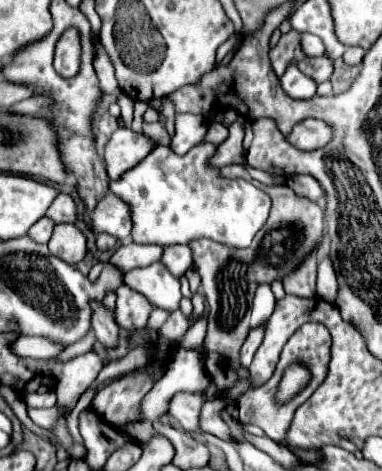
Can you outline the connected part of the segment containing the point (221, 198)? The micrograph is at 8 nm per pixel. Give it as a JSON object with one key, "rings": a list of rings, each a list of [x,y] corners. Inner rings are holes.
{"rings":[[[203,144],[195,146],[185,156],[177,156],[169,146],[155,146],[143,162],[133,166],[133,170],[127,170],[119,180],[109,180],[109,190],[131,208],[131,236],[135,244],[187,244],[195,238],[211,238],[233,248],[247,248],[251,244],[269,216],[271,198],[247,180],[221,178],[219,170],[207,164],[215,148],[215,144]]]}

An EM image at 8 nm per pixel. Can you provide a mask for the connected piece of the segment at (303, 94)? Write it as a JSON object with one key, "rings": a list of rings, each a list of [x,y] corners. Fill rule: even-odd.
{"rings":[[[289,66],[287,72],[281,76],[281,88],[293,100],[309,100],[315,96],[317,84],[305,74],[301,74],[295,66]]]}

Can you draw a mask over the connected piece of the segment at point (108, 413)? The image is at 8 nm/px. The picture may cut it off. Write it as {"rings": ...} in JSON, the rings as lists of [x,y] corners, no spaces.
{"rings":[[[135,372],[123,380],[117,380],[105,386],[93,400],[93,408],[97,414],[115,426],[123,426],[129,422],[139,422],[139,402],[153,386],[153,380],[147,374]]]}

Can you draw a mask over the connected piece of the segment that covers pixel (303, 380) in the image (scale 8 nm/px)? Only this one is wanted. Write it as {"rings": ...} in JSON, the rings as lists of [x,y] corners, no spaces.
{"rings":[[[291,364],[287,370],[285,370],[285,376],[281,380],[281,386],[279,386],[279,392],[277,392],[277,398],[281,402],[285,402],[285,398],[293,398],[293,394],[297,394],[301,388],[305,388],[309,382],[309,370],[305,370],[305,366],[297,366],[297,364]]]}

